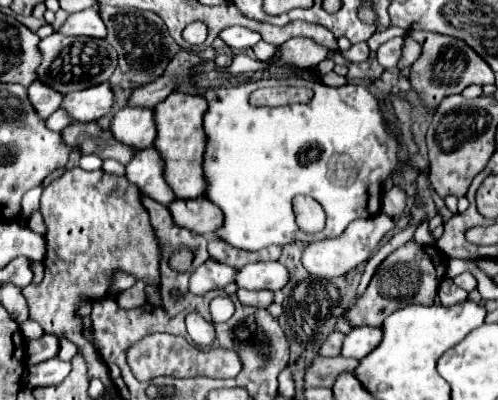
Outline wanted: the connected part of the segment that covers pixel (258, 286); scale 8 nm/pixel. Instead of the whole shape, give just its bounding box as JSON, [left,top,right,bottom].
[236,262,290,290]

